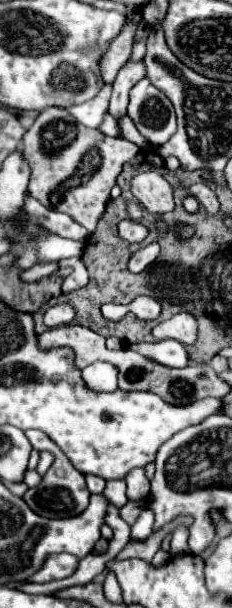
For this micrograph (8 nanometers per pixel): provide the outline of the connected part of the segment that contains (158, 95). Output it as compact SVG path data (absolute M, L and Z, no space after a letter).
M148 79L130 89L128 117L150 145L164 145L176 133L176 115L170 99Z

